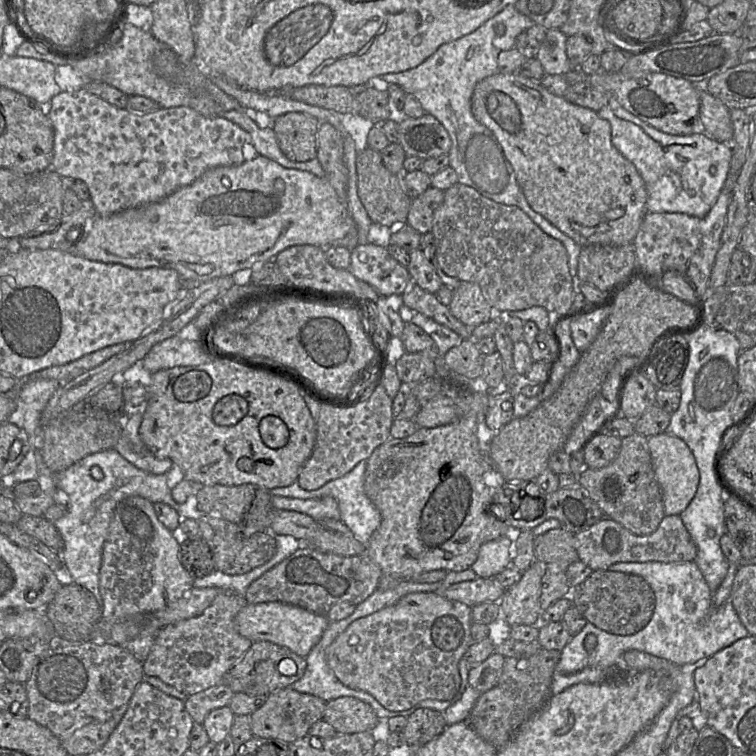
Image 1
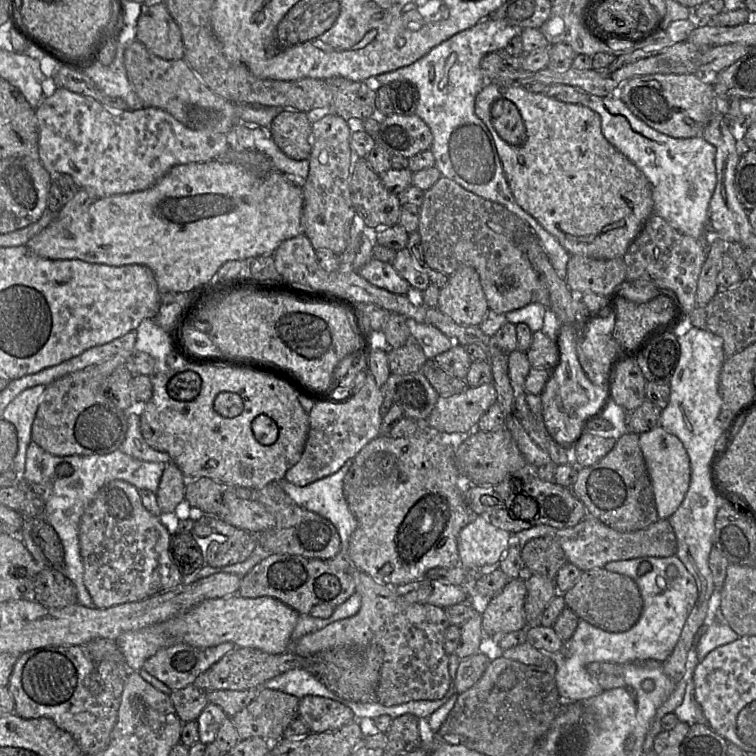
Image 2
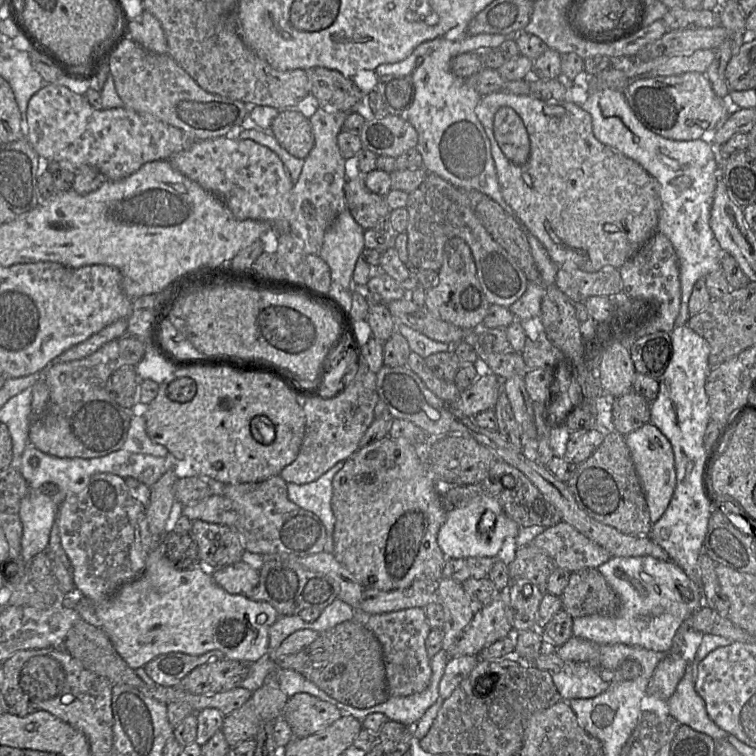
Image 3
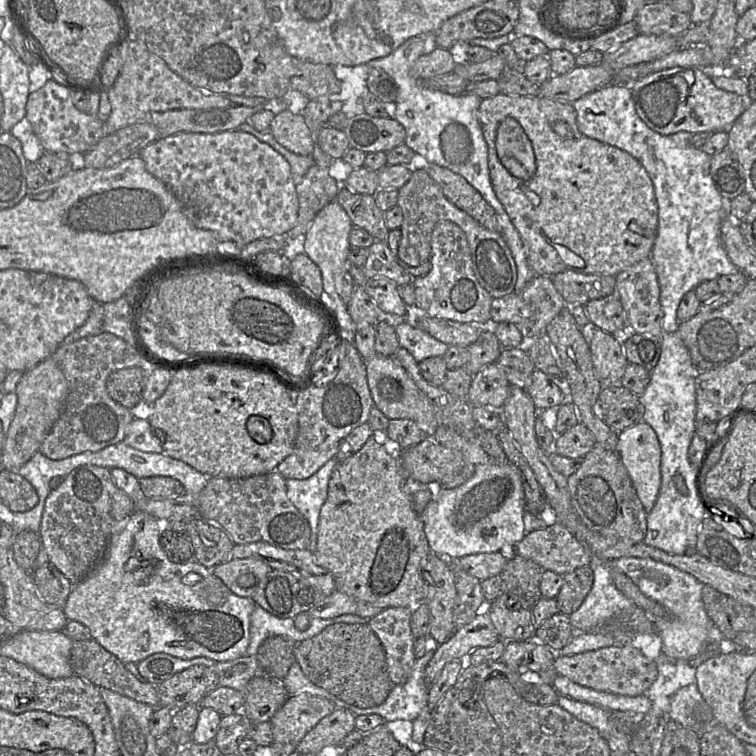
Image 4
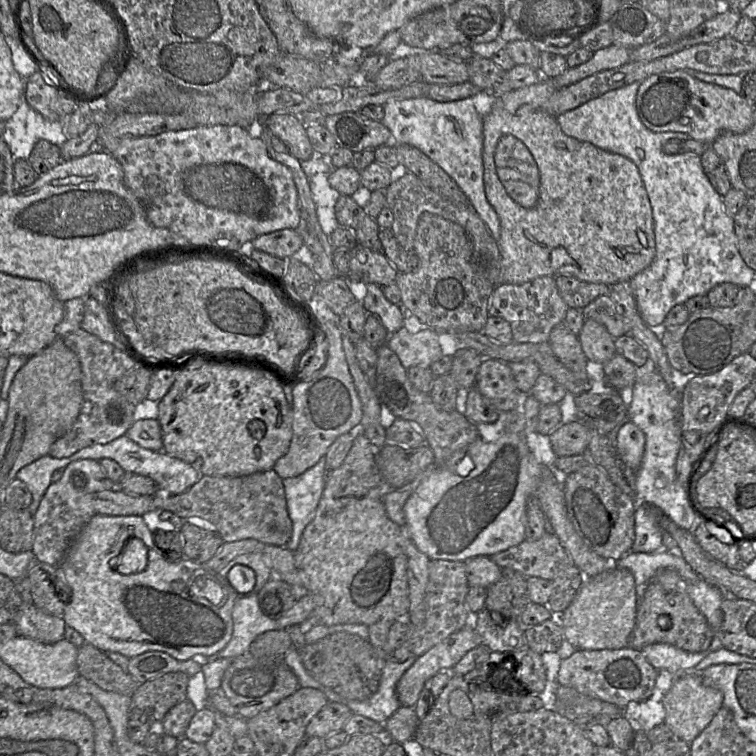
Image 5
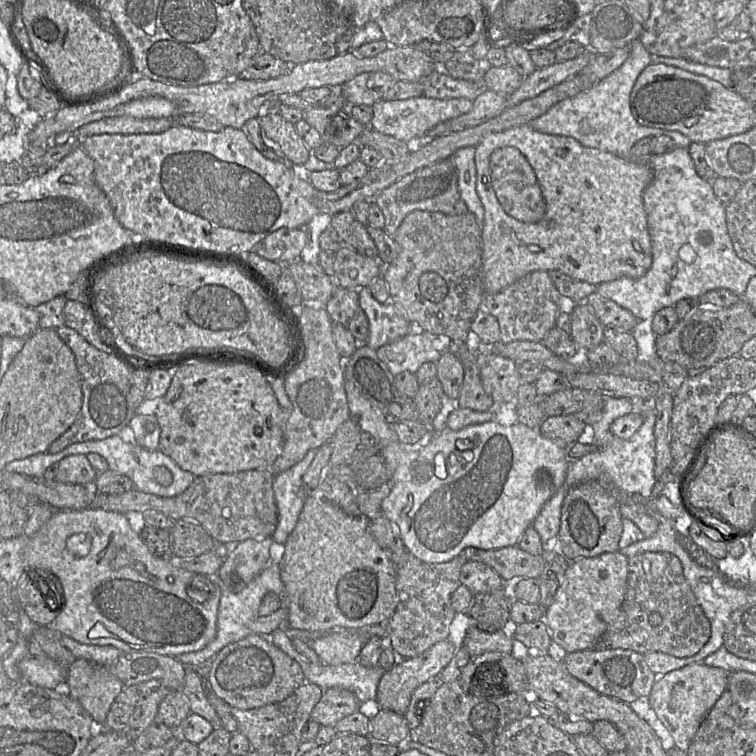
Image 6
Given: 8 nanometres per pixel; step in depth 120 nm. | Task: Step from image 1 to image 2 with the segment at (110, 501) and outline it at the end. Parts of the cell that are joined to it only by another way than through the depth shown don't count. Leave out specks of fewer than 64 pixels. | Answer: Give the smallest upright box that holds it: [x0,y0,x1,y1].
[22,442,167,609]

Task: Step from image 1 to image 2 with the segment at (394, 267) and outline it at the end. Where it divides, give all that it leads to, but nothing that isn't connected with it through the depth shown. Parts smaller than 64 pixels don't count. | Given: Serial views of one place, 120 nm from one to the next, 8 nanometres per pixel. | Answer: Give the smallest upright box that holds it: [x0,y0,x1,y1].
[358,258,411,295]

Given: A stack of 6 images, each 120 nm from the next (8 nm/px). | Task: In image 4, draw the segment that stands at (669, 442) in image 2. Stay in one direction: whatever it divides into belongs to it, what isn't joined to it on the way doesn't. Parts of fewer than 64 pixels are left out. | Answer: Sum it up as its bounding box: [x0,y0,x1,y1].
[617,421,661,514]

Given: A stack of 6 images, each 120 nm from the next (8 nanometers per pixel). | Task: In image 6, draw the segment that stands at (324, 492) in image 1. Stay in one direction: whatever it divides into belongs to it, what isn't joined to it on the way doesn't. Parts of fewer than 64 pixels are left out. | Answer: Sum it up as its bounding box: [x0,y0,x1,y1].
[271,449,316,549]

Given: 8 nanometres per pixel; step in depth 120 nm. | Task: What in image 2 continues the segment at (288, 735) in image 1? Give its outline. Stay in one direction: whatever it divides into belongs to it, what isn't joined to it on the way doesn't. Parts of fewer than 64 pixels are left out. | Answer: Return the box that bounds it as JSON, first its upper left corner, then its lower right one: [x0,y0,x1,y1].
[232,689,299,742]

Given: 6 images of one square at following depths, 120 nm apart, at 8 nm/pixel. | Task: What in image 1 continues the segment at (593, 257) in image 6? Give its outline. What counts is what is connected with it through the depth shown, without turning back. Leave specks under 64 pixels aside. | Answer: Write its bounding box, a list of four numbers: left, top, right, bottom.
[471,73,647,248]

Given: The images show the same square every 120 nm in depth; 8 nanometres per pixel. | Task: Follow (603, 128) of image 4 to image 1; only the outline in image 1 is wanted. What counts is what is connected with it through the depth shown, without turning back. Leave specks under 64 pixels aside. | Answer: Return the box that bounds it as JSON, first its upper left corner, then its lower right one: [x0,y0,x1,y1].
[597,95,733,218]

